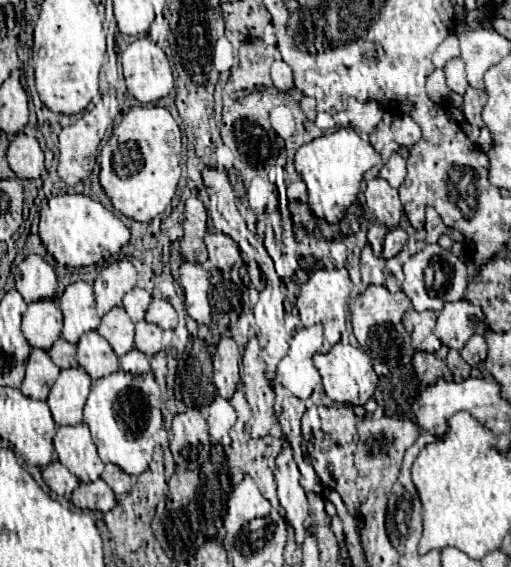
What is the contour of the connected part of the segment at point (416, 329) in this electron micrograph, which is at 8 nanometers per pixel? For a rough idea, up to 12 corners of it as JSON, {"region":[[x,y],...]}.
{"region":[[407,311],[402,323],[412,344],[436,352],[436,312]]}

